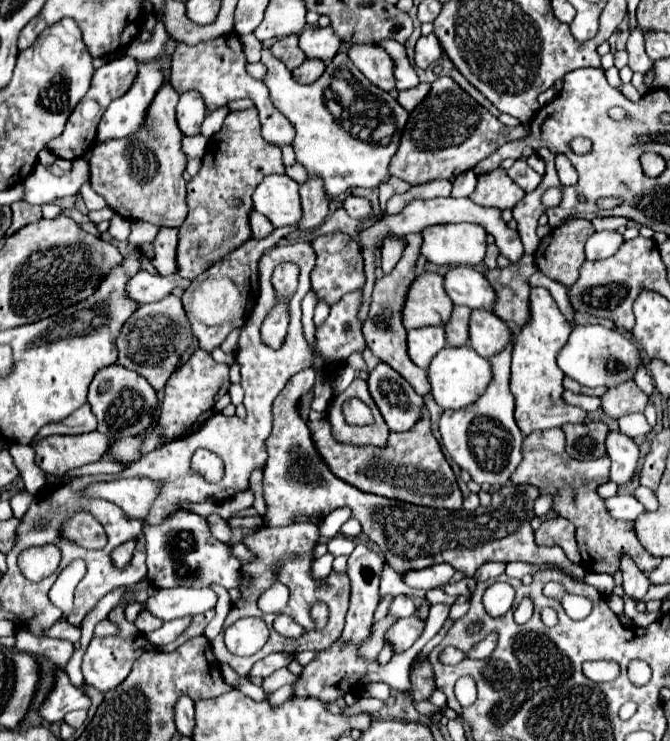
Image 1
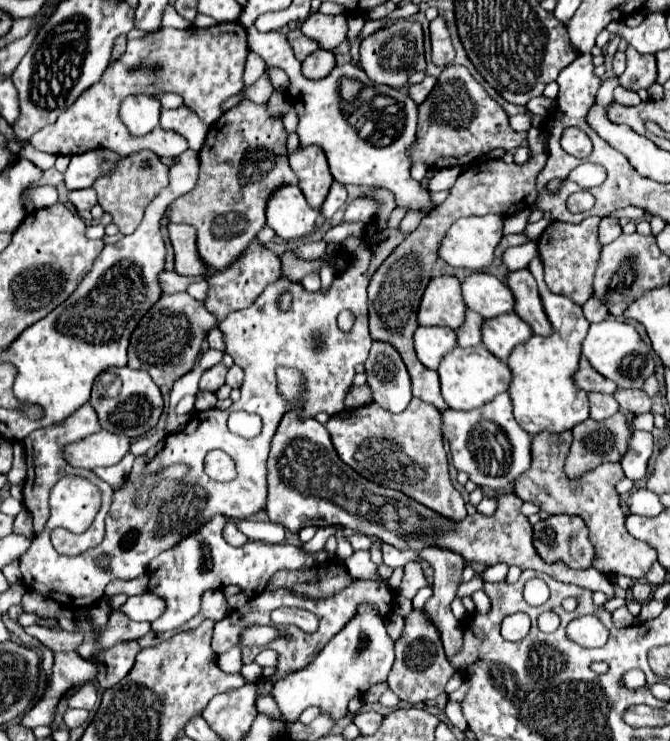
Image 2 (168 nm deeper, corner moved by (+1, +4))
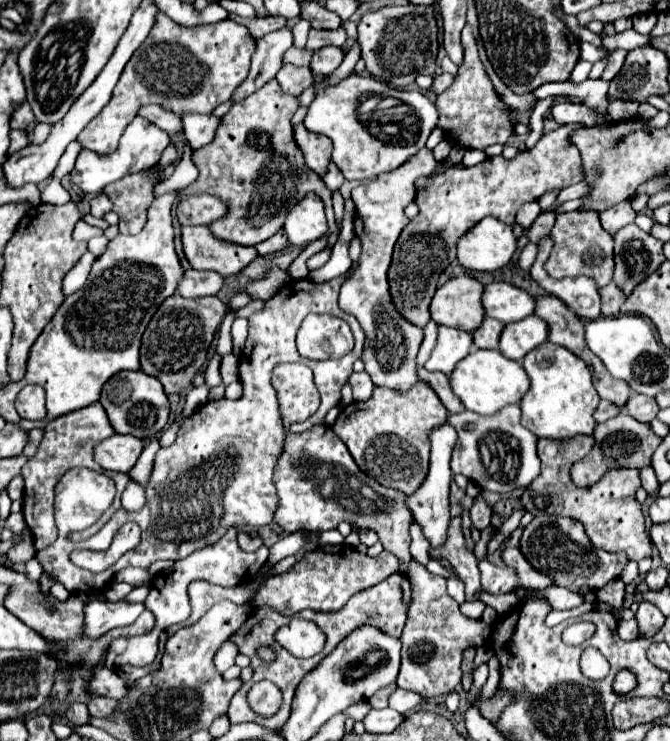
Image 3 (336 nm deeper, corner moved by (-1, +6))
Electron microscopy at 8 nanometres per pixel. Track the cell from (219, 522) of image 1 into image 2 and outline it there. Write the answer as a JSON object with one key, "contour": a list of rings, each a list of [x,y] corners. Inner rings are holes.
{"contour":[[[227,521],[227,523],[225,523],[223,537],[225,537],[225,541],[227,541],[229,545],[233,545],[233,547],[241,547],[241,545],[247,543],[247,537],[237,529],[237,525],[235,525],[233,521]]]}

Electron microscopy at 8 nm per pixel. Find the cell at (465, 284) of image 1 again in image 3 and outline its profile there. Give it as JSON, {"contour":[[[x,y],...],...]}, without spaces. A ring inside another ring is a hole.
{"contour":[[[491,283],[483,293],[483,307],[487,317],[503,323],[515,323],[535,313],[535,299],[509,283]]]}

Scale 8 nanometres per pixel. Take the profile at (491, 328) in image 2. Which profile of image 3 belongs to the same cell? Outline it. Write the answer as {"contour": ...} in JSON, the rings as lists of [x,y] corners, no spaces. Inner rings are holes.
{"contour":[[[525,317],[523,321],[515,321],[511,325],[507,325],[507,329],[503,331],[503,337],[499,341],[499,351],[503,355],[507,355],[509,359],[523,359],[529,351],[533,351],[535,347],[539,347],[541,343],[545,343],[549,337],[549,327],[547,323],[537,317]]]}

